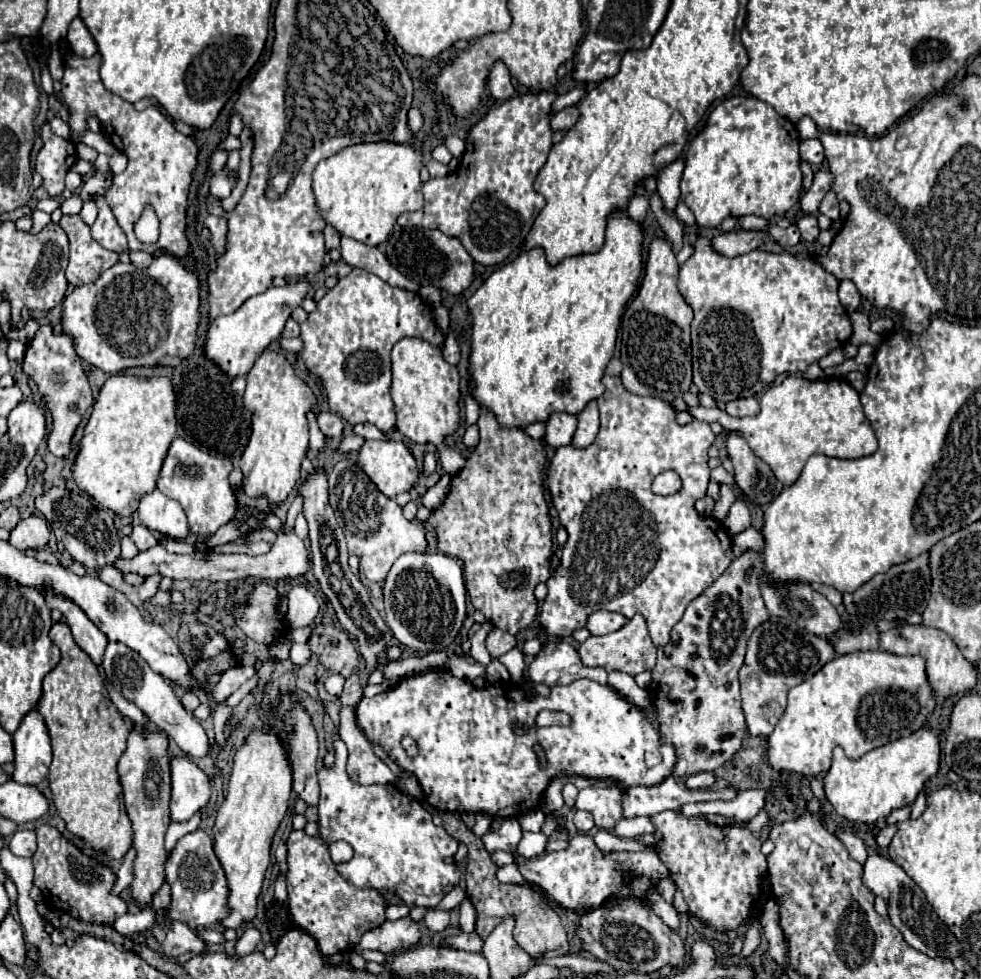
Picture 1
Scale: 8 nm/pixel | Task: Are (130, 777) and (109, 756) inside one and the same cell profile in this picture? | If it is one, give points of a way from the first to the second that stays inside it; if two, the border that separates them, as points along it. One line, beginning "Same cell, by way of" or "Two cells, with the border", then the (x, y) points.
Two cells, with the border (131, 728), (127, 740), (127, 749), (118, 763), (118, 775), (122, 786), (122, 799), (124, 800), (125, 810), (133, 829), (132, 847)

